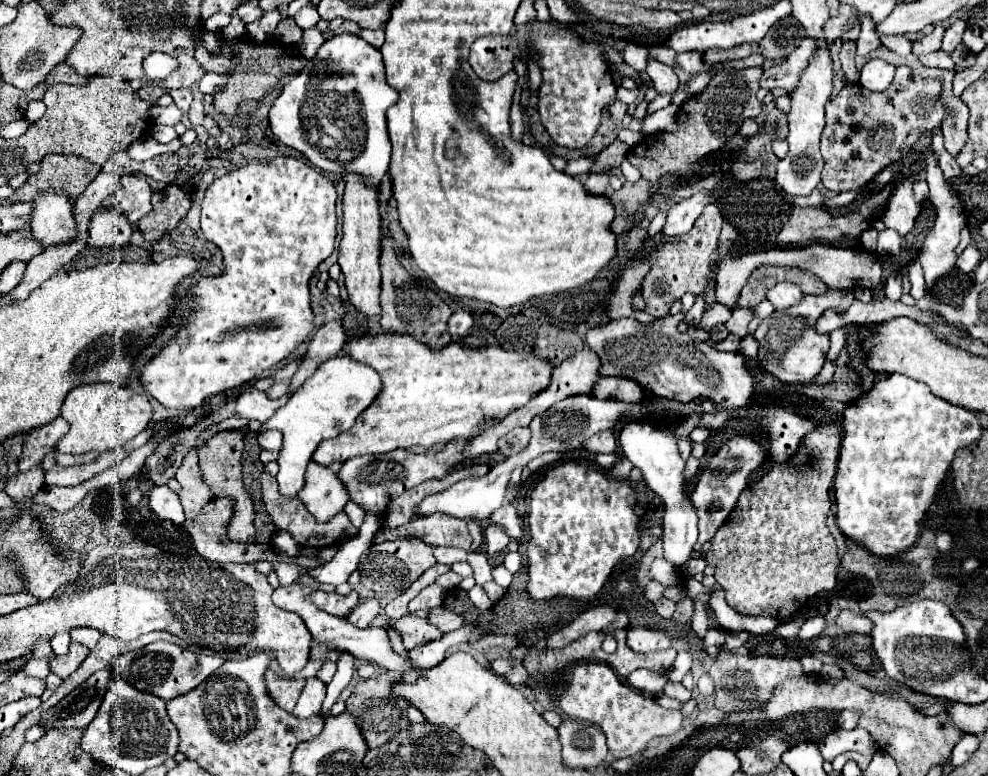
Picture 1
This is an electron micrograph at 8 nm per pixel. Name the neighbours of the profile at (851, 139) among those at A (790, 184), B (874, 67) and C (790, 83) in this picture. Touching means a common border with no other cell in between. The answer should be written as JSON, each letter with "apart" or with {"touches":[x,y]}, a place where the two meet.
{"A":{"touches":[820,139]},"B":{"touches":[878,91]},"C":"apart"}

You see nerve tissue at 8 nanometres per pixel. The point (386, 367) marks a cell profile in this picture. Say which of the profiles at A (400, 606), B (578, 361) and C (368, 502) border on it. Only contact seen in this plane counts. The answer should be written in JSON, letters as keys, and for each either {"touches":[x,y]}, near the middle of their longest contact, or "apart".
{"A":"apart","B":{"touches":[531,400]},"C":{"touches":[374,454]}}

